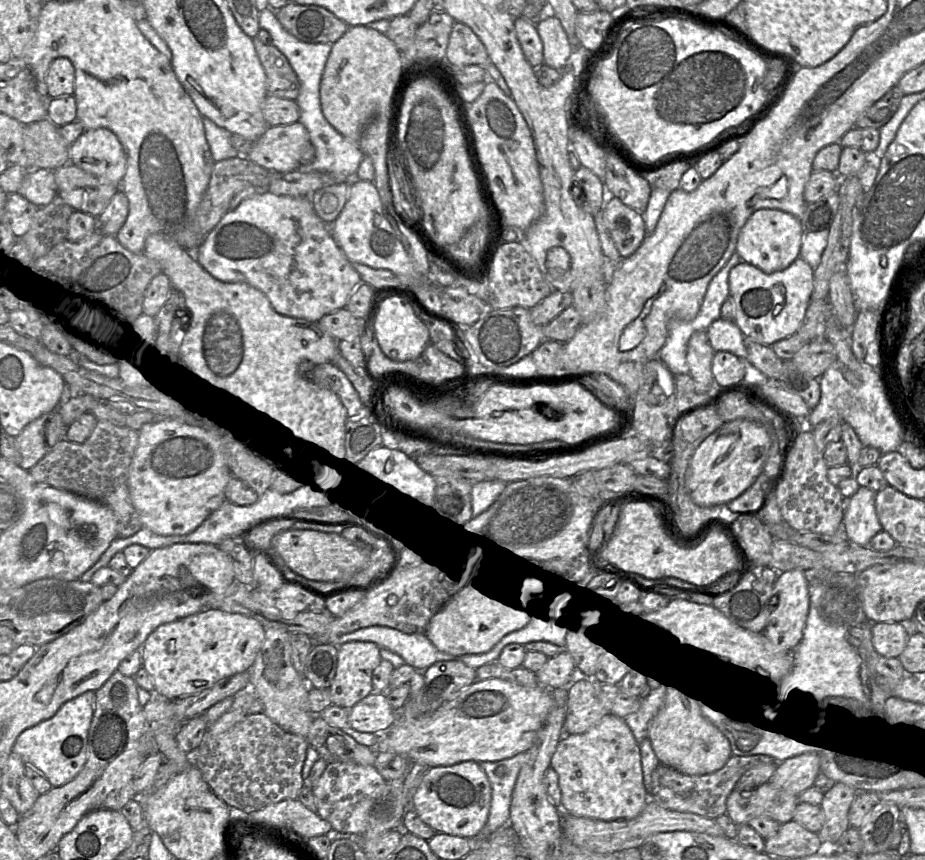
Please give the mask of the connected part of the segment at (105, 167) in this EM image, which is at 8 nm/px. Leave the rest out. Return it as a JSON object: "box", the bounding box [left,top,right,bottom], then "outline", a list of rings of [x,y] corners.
{"box":[69,128,127,186],"outline":[[[107,128],[85,130],[69,148],[70,163],[121,186],[127,157],[118,137]]]}

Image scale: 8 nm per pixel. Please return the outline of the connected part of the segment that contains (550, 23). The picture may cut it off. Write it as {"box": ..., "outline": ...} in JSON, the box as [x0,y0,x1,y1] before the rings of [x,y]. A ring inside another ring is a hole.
{"box":[536,9,574,71],"outline":[[[548,9],[547,17],[537,24],[536,29],[543,43],[544,64],[559,71],[563,70],[574,47],[561,22]]]}

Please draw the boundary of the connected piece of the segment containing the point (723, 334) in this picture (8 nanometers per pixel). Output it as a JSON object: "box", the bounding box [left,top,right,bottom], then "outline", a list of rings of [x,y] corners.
{"box":[706,318,746,360],"outline":[[[719,318],[708,327],[706,333],[715,352],[730,352],[746,360],[745,336],[735,321]]]}

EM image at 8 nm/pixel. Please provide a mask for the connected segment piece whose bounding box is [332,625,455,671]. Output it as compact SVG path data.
M374 625L338 636L332 644L338 647L349 641L373 642L399 656L418 671L425 671L438 661L454 661L455 656L440 651L425 632L407 634L396 628Z

